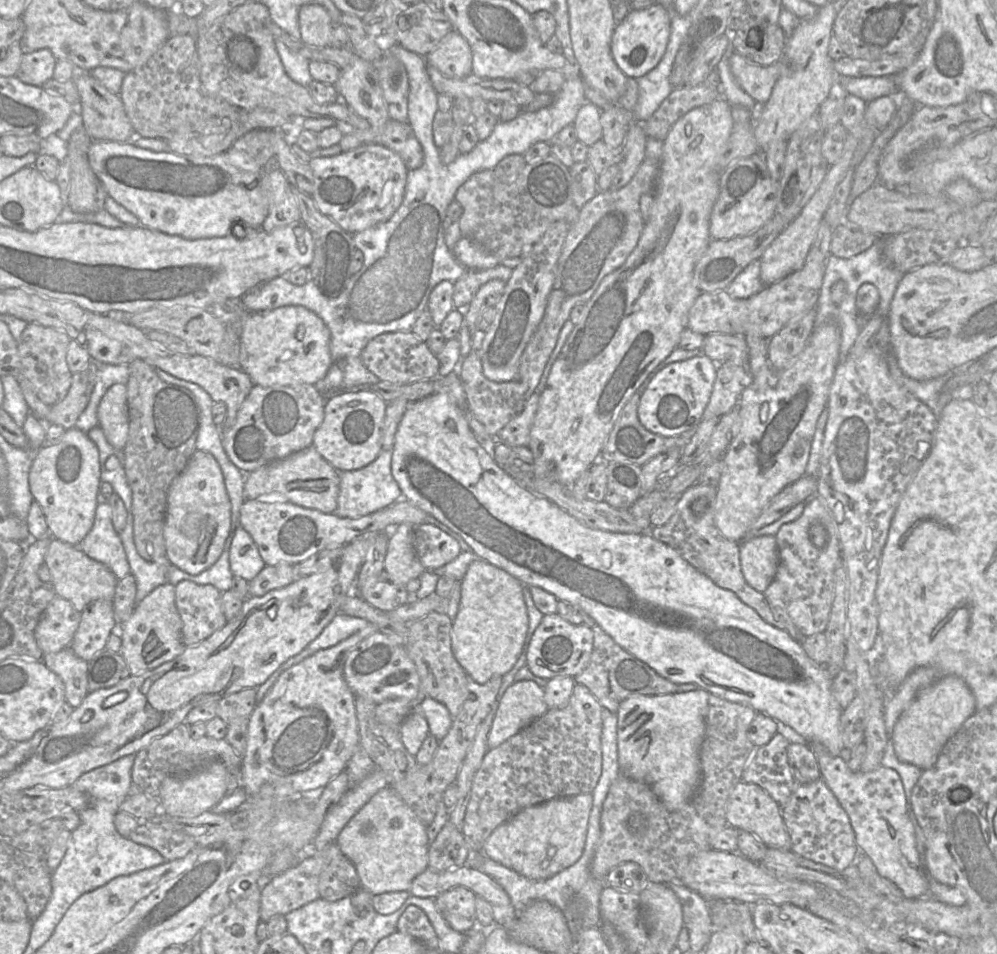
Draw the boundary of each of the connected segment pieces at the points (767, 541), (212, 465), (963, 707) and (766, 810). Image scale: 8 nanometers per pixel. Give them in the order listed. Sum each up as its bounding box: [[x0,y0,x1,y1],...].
[[740,535,779,592],[163,450,231,575],[890,675,975,770],[726,782,791,850]]

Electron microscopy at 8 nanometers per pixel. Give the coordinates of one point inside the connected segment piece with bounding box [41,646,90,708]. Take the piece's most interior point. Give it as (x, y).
(72, 670)

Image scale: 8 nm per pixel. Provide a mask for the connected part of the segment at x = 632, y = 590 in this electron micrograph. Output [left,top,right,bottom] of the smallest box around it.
[391,393,844,756]

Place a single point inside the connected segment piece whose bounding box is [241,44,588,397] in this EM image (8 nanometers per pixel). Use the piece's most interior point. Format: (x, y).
(405, 257)

